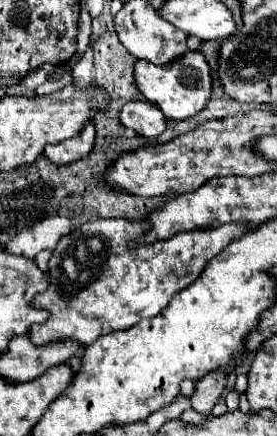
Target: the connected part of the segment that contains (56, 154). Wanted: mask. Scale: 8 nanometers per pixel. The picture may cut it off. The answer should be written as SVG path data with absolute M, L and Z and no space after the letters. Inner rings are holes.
M90 119L90 121L86 121L86 127L78 135L74 135L72 139L66 139L66 141L54 143L54 145L46 145L44 155L50 161L54 161L56 165L66 165L66 163L78 161L92 151L94 137L96 137L94 121Z

